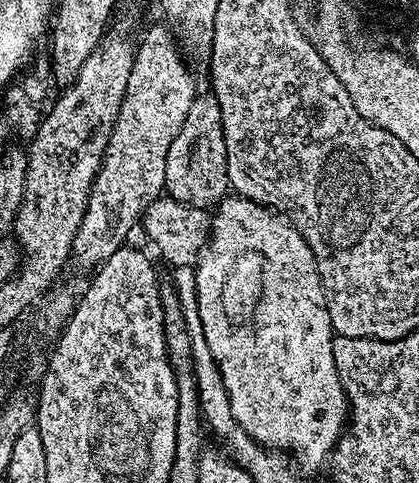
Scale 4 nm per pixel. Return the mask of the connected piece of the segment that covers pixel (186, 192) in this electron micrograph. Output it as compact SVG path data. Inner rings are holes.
M210 90L201 91L190 102L190 111L182 122L182 130L174 134L174 142L170 142L170 154L166 154L166 182L164 192L188 207L211 209L217 202L229 195L228 159L226 158L226 134L222 130L222 110L218 106L218 98Z

